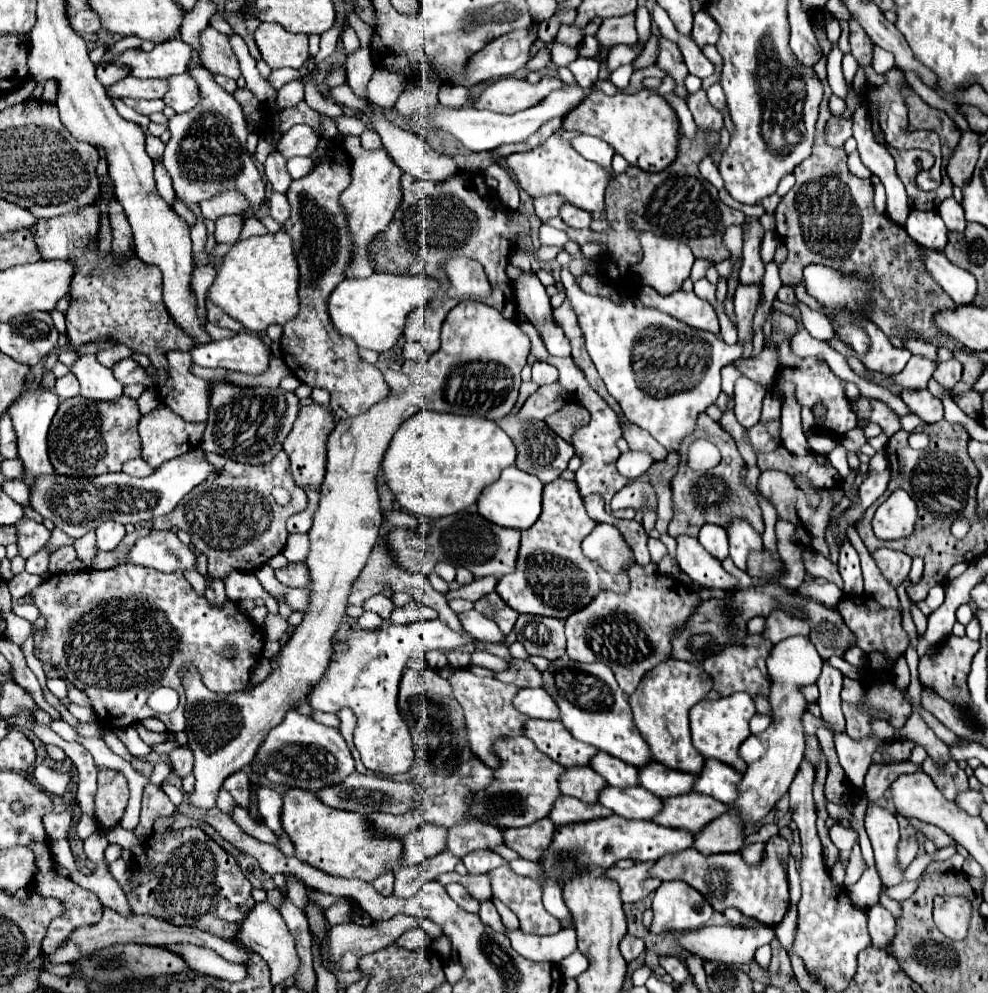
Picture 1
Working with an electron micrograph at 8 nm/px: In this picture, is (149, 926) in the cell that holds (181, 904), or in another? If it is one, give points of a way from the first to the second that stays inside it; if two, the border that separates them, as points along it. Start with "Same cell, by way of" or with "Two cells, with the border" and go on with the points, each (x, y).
Two cells, with the border (132, 914), (147, 914), (151, 915), (151, 917), (156, 917), (158, 920), (171, 922), (173, 925), (196, 927), (201, 931), (209, 933)

